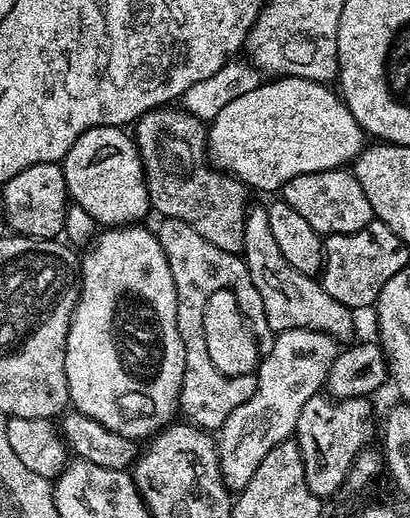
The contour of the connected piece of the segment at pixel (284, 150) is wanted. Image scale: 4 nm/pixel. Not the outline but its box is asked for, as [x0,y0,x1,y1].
[208,76,368,192]

